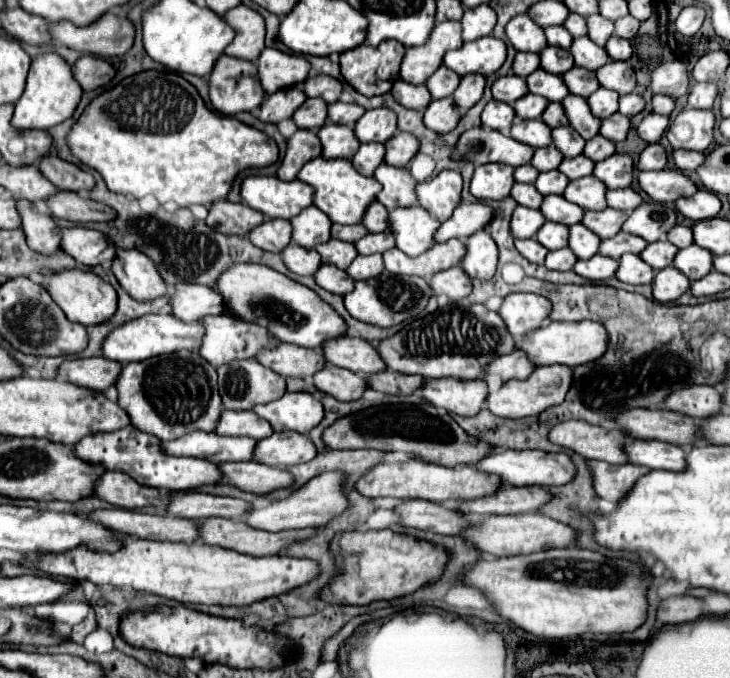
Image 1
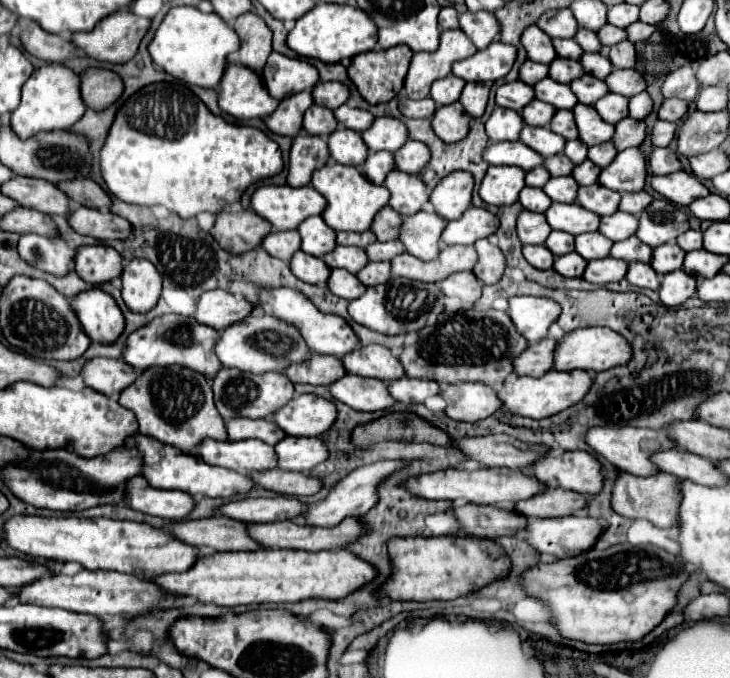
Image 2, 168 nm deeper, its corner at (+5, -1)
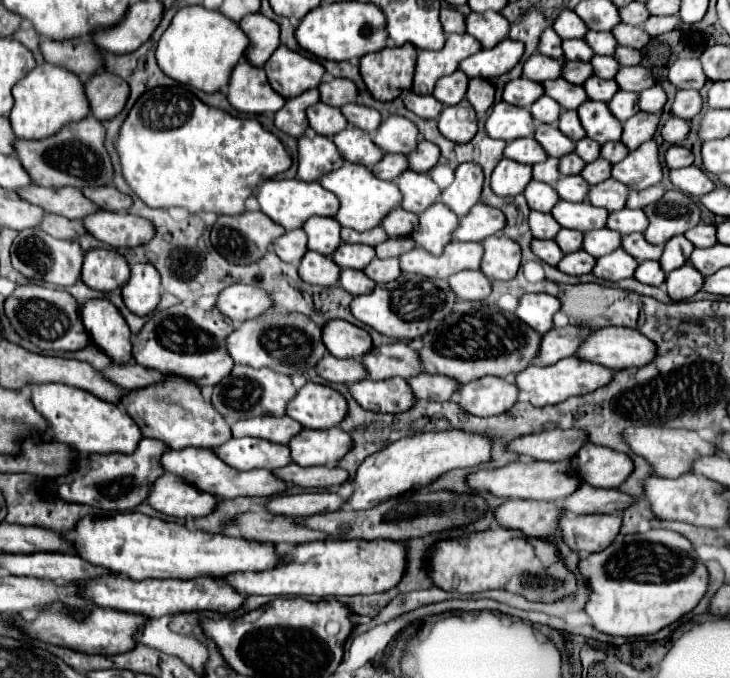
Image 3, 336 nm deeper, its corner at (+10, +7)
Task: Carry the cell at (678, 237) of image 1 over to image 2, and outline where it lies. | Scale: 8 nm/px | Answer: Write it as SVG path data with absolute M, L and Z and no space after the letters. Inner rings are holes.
M689 229L689 231L683 233L681 237L677 237L677 245L679 245L683 251L703 249L703 233L701 233L701 231L693 231L693 229Z

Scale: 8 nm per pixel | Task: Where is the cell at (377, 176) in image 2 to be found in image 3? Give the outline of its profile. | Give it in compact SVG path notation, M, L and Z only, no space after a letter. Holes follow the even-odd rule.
M384 153L384 157L370 169L378 179L392 181L408 169L408 157L402 153Z

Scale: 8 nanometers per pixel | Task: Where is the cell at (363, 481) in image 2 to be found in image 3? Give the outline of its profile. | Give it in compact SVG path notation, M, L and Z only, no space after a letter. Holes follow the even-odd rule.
M442 431L442 433L418 433L412 437L404 437L400 441L394 441L380 453L374 453L364 459L364 463L358 467L358 471L354 475L356 489L348 497L346 505L350 505L352 509L370 509L372 505L380 505L380 503L388 501L390 497L418 489L450 469L468 469L468 467L480 465L488 459L490 459L490 439L484 435L474 435L474 433L464 433L464 431Z

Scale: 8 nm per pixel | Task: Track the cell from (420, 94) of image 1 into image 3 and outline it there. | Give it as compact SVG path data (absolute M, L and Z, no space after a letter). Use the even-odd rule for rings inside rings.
M404 91L402 93L402 101L404 101L406 109L414 111L420 117L428 117L428 119L436 119L440 115L440 109L444 107L432 95L416 95L412 91Z

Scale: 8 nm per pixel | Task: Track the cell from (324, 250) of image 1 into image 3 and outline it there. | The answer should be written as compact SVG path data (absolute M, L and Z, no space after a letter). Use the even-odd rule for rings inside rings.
M342 243L334 253L332 259L340 267L352 267L352 269L364 269L374 259L374 247L370 245L358 245L358 243Z

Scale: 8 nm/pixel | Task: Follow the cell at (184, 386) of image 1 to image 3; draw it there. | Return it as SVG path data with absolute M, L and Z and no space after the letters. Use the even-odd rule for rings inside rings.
M166 375L162 383L132 389L124 397L120 397L118 405L136 421L142 431L142 437L158 439L170 449L184 449L190 445L214 449L216 445L222 445L232 437L226 419L216 413L210 401L204 399L200 387L186 377Z

